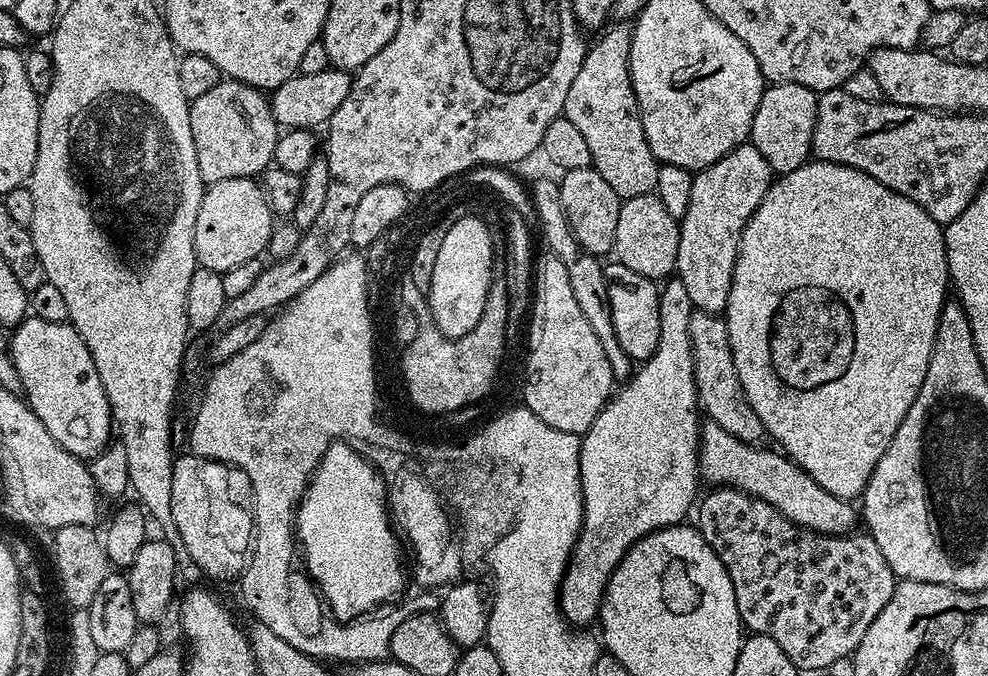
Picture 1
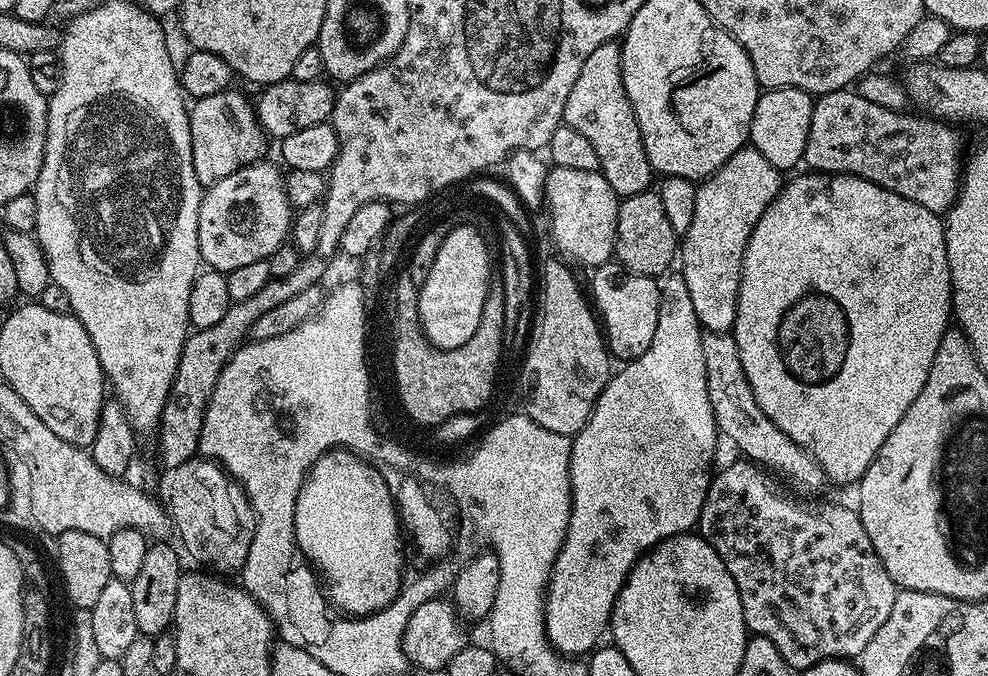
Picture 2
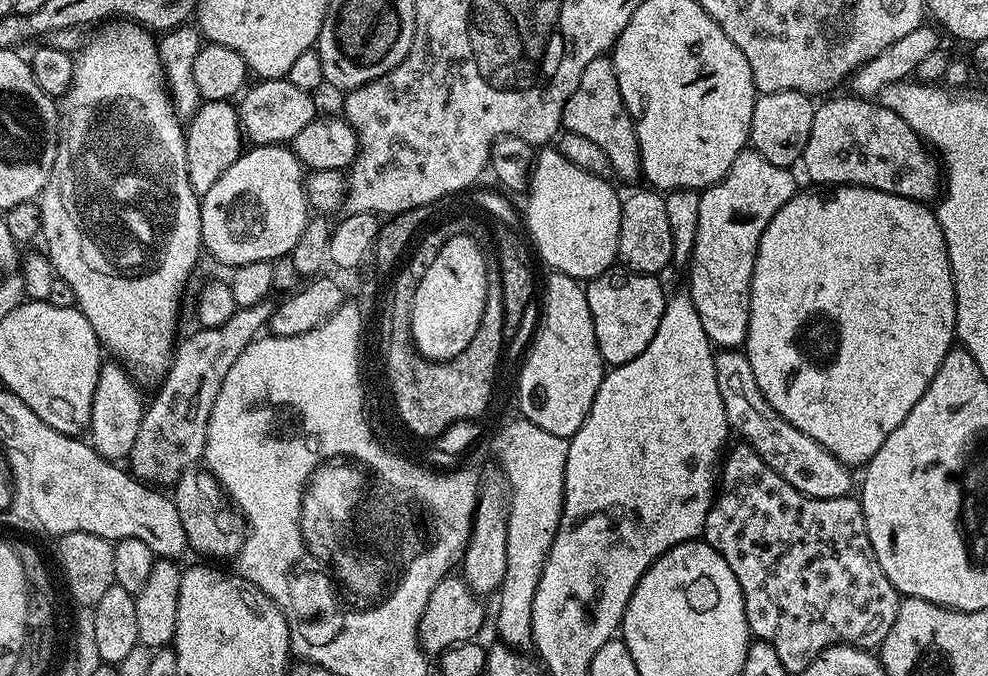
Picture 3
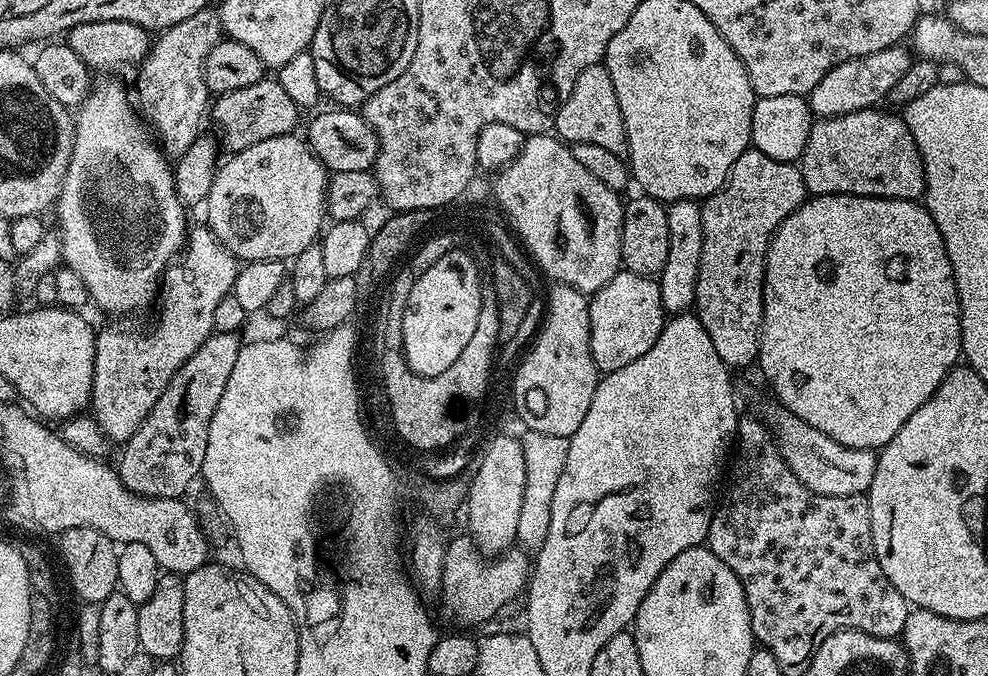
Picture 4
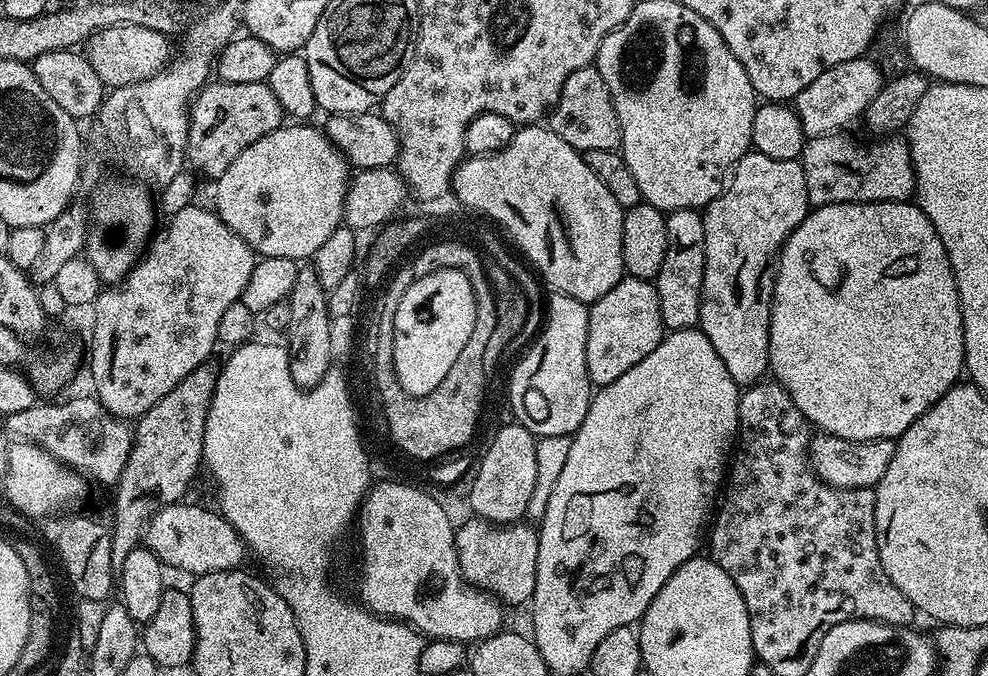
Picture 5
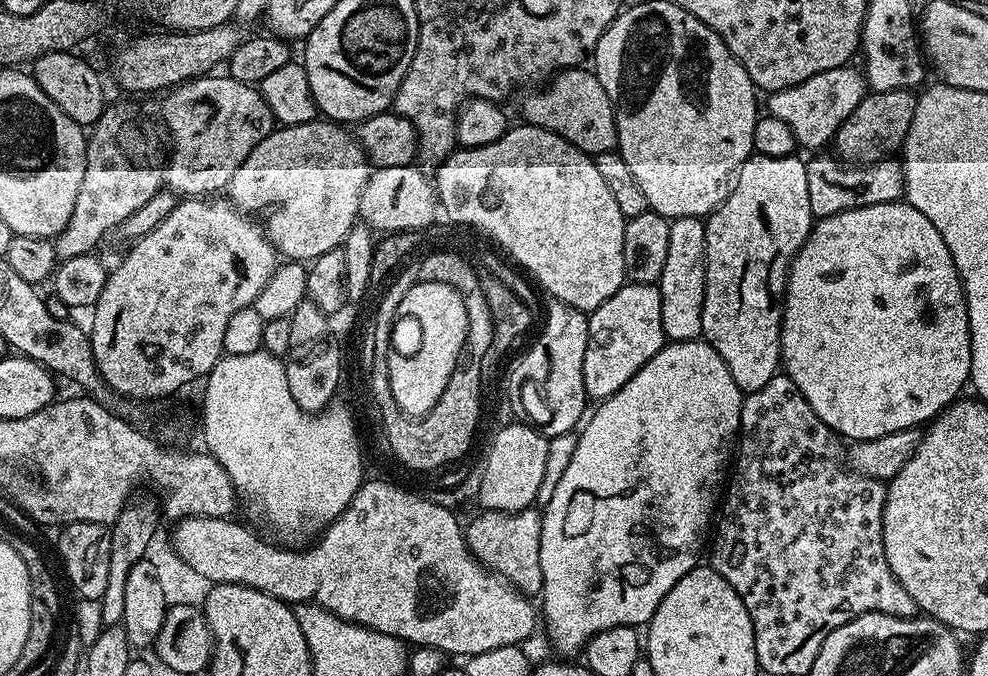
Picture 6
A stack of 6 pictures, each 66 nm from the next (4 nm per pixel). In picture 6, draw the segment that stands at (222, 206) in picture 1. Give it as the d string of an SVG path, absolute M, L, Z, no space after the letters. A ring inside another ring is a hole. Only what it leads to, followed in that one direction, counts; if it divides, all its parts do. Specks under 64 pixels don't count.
M327 118L277 127L230 178L226 192L232 203L259 221L272 247L289 261L311 262L341 247L348 232L358 223L360 199L362 190L366 190L370 164L360 141L344 128L347 127Z

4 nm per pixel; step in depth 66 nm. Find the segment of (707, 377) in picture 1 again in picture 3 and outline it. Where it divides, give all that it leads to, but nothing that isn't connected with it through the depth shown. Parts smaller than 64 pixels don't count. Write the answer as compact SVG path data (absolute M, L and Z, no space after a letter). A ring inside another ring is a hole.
M720 350L716 352L714 374L718 374L718 394L722 394L722 406L726 406L726 418L729 429L740 435L743 443L749 444L778 475L786 478L794 490L806 494L810 498L838 498L847 496L853 491L853 469L842 463L830 450L826 450L810 434L802 434L762 394L758 381L754 378L754 370L750 370L748 357L740 350Z

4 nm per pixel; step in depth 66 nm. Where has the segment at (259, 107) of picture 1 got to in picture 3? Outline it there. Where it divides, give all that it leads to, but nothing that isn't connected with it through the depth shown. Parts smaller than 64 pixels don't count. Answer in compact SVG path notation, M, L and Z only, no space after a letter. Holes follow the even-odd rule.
M210 100L201 103L186 124L186 166L190 174L190 186L203 194L222 178L223 172L234 166L246 144L246 137L240 126L240 114L235 103L227 100Z

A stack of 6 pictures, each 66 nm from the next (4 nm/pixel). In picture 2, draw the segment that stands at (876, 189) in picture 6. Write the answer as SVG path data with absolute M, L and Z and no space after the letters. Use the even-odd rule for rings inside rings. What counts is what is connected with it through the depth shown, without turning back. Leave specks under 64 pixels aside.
M841 90L831 93L830 100L832 104L828 104L824 109L819 109L818 114L813 114L810 118L810 134L806 142L806 150L804 151L803 163L809 164L807 167L811 171L821 174L831 174L834 176L857 176L858 178L866 178L870 182L874 182L878 186L882 186L886 190L890 190L894 194L902 194L902 198L910 198L910 202L918 202L918 206L926 206L926 210L937 214L947 213L952 207L952 203L956 201L956 197L960 195L960 186L962 183L962 156L960 160L960 136L955 132L955 127L949 126L947 123L941 122L936 118L925 118L920 116L907 116L907 111L897 110L894 108L883 108L874 102L866 102L866 98L857 96L855 91Z

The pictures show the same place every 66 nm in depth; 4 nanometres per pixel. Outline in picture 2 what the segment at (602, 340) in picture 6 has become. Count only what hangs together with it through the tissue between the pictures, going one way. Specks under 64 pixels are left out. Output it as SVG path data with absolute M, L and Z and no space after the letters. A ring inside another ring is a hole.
M619 262L601 264L591 276L590 300L594 305L595 315L602 321L604 343L609 353L615 359L617 356L620 362L627 362L646 354L658 330L659 283L651 276L634 274Z

